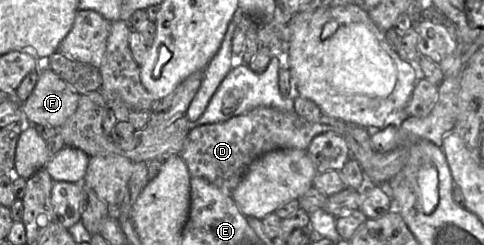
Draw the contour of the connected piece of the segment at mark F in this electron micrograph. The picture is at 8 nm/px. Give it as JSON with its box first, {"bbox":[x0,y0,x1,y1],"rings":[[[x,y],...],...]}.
{"bbox":[20,67,80,128],"rings":[[[40,67],[38,80],[33,91],[24,102],[20,102],[24,122],[27,124],[47,124],[59,128],[75,113],[79,98],[80,94],[74,91],[52,69]]]}

